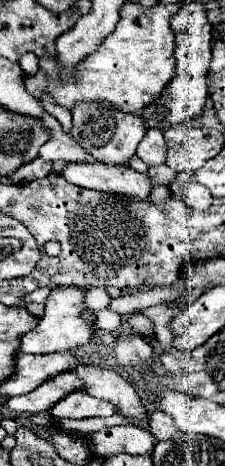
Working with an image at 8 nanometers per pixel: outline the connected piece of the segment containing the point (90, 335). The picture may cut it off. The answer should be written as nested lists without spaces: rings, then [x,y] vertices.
[[[58,286],[50,292],[46,300],[46,310],[44,316],[40,318],[38,326],[22,336],[22,352],[28,354],[50,354],[50,352],[64,352],[64,350],[74,350],[90,344],[96,336],[94,320],[84,318],[82,314],[88,312],[88,306],[84,304],[84,290],[78,286]]]

